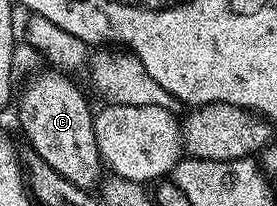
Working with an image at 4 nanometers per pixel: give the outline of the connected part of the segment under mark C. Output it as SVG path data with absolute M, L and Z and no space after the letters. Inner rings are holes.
M38 71L21 96L21 128L29 139L28 147L67 182L96 189L103 179L103 161L95 142L94 109L89 109L88 98L64 71L49 71L53 72Z

